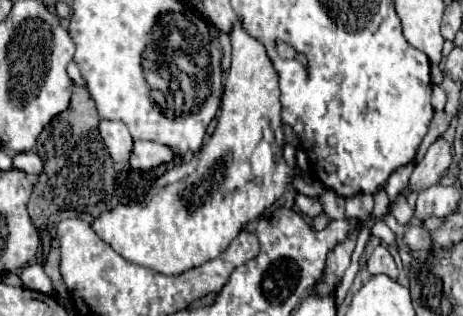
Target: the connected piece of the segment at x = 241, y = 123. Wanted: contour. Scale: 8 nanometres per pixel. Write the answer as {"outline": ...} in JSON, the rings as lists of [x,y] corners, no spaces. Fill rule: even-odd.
{"outline":[[[240,21],[232,25],[232,31],[228,35],[232,41],[232,67],[224,81],[218,125],[206,147],[202,147],[190,163],[172,167],[160,179],[156,179],[156,183],[152,185],[152,199],[146,205],[118,205],[110,211],[104,211],[92,223],[96,235],[106,241],[116,253],[120,253],[126,261],[162,275],[180,275],[218,257],[248,221],[262,215],[264,209],[268,209],[276,199],[280,199],[292,179],[292,167],[288,167],[282,157],[284,137],[280,121],[278,71],[274,69],[266,47],[256,37],[250,37]],[[260,145],[266,145],[270,149],[272,159],[266,161],[266,165],[262,163],[254,167],[254,155],[258,153]]]}

